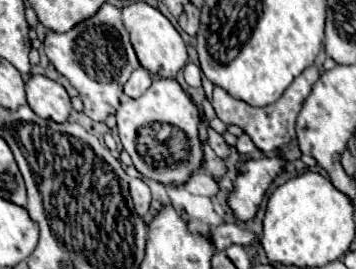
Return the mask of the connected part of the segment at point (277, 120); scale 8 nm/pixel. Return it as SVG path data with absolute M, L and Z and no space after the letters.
M315 65L307 67L287 89L285 93L271 105L265 105L265 107L251 107L249 103L241 101L241 99L235 99L233 95L229 95L225 89L217 87L215 85L215 91L213 91L213 109L217 113L217 117L225 123L225 125L237 125L241 127L251 139L253 143L257 145L257 149L261 149L263 153L271 153L271 151L277 151L279 147L287 145L293 137L295 137L295 119L297 119L297 113L305 101L305 97L311 93L311 87L313 83L319 79L319 69Z

